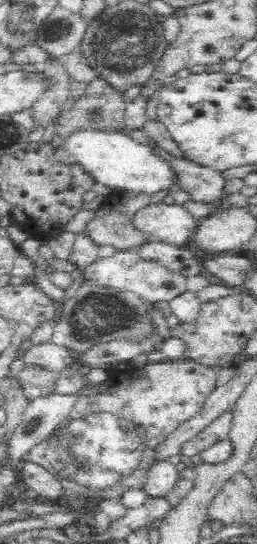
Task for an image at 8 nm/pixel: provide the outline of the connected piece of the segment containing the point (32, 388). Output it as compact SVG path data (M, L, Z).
M24 363L18 381L25 398L30 401L54 393L57 376L36 363Z

